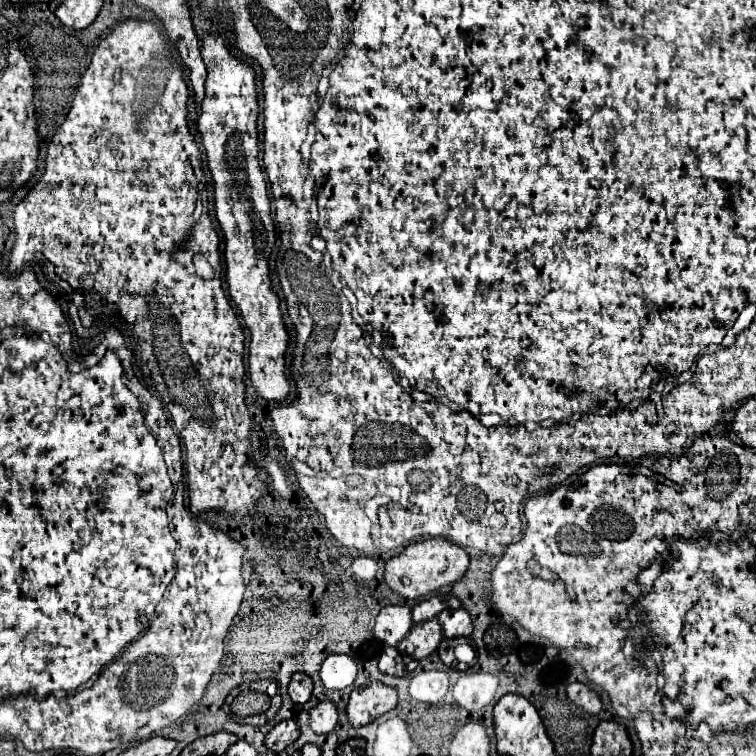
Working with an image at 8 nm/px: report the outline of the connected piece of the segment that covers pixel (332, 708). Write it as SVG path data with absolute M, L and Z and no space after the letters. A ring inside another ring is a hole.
M322 700L310 710L310 724L316 734L332 732L338 724L338 708L332 700Z

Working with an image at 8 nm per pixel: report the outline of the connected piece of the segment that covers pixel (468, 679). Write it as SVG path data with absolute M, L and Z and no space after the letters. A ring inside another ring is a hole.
M474 672L462 676L454 686L456 704L468 712L478 712L492 702L498 688L498 678L488 672Z

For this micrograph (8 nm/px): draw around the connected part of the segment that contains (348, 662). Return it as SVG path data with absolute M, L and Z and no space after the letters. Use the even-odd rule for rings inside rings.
M332 654L320 668L320 678L328 690L340 690L354 684L358 674L356 662L348 654Z

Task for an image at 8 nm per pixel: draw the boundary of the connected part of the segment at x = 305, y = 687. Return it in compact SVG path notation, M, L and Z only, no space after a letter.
M298 672L298 674L292 676L292 682L288 686L288 694L290 694L292 702L296 702L296 704L308 702L310 696L312 696L312 690L314 690L314 682L308 674Z

